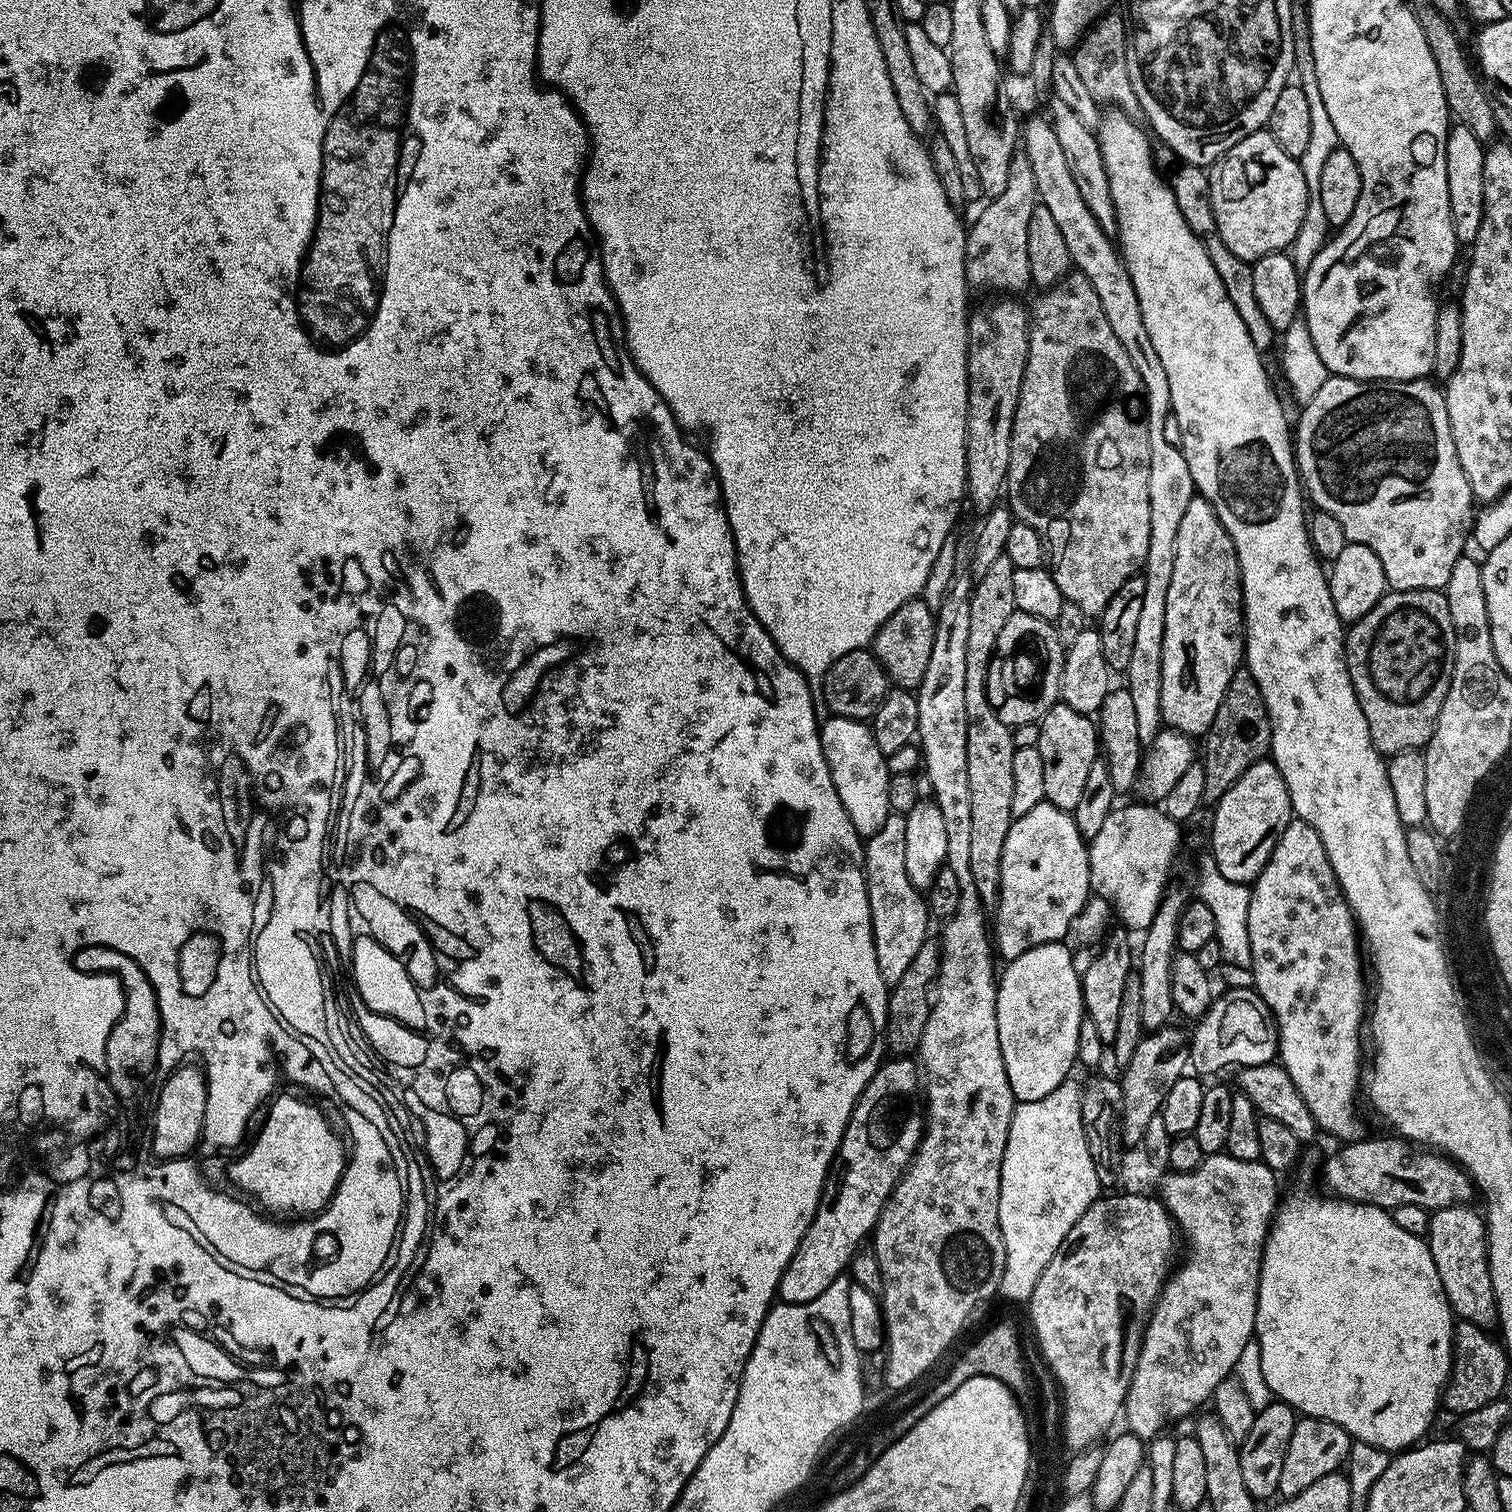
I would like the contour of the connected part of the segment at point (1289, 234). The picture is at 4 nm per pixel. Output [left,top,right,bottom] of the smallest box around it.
[1208,130,1308,262]

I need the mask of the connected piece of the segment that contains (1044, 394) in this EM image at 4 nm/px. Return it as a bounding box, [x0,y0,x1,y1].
[1006,271,1150,618]

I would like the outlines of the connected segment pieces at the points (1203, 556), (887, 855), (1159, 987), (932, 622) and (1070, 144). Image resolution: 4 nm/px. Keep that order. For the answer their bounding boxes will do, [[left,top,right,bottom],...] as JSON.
[[1162,494,1246,738],[864,814,930,985],[1138,882,1190,1033],[870,598,936,690],[1050,98,1118,237]]

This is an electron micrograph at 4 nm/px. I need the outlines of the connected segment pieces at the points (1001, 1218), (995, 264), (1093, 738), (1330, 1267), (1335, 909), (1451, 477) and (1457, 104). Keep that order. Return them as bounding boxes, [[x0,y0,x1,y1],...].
[[998,1078,1101,1301],[964,150,1038,294],[1036,702,1098,812],[1254,1188,1454,1454],[1248,819,1366,1142],[1294,375,1474,592],[1416,8,1498,142]]

